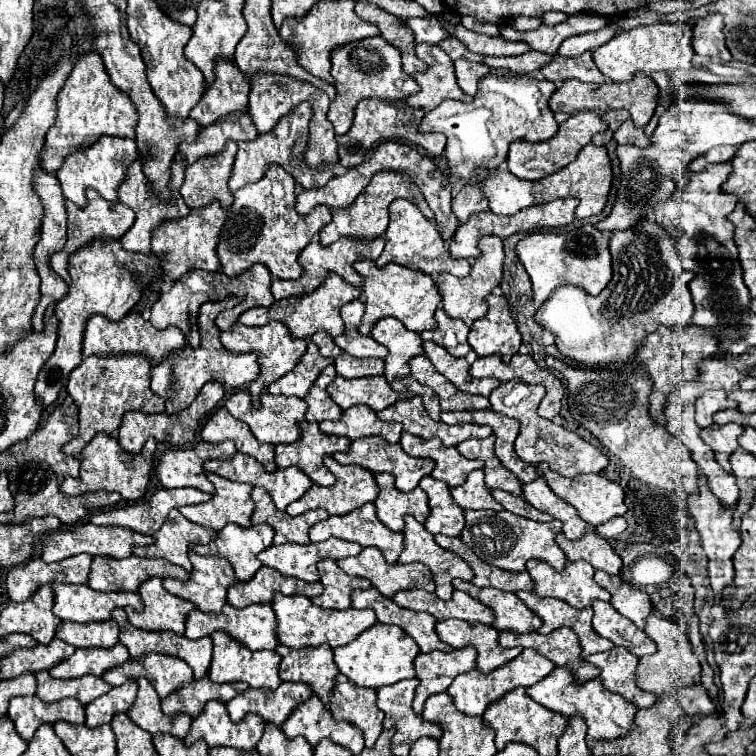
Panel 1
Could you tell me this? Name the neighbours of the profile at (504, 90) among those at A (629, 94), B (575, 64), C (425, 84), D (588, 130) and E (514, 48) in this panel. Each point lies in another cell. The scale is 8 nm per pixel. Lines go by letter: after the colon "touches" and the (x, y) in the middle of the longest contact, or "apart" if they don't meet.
A: touches (550, 98)
B: touches (547, 79)
C: touches (450, 99)
D: touches (531, 141)
E: apart

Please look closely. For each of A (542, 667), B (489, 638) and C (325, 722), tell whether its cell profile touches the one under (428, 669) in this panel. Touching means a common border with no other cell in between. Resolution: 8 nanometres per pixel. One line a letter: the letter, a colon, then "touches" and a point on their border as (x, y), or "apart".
A: touches (458, 675)
B: touches (473, 648)
C: apart

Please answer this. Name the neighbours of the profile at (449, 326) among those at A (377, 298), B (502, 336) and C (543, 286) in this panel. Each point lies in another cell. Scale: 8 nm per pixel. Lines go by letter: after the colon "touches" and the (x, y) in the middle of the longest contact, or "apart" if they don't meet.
A: touches (434, 319)
B: touches (467, 339)
C: apart

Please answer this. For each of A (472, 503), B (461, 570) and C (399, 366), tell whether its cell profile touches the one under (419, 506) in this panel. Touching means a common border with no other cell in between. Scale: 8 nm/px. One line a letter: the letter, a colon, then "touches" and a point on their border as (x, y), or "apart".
A: apart
B: touches (410, 516)
C: apart

